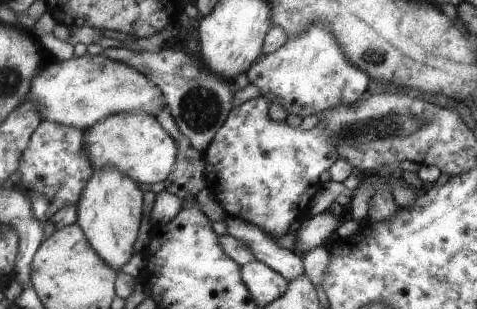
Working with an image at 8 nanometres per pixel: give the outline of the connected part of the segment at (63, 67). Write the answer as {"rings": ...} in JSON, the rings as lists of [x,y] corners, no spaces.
{"rings":[[[104,54],[93,56],[85,55],[69,61],[50,60],[41,69],[39,76],[35,79],[31,100],[35,101],[41,109],[44,121],[61,123],[69,127],[79,129],[89,129],[104,121],[110,114],[117,113],[149,113],[156,117],[167,105],[167,99],[163,91],[155,82],[149,80],[145,74],[136,68],[130,67],[125,63],[114,61]]]}

